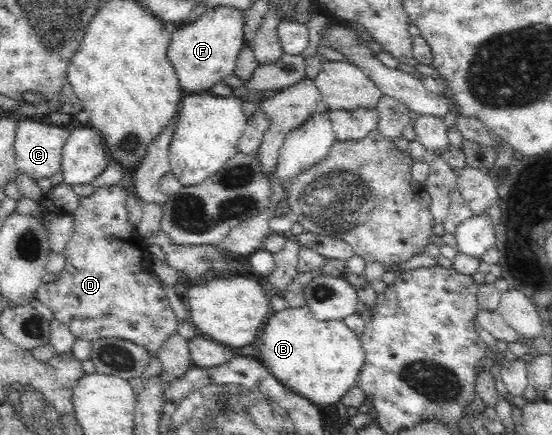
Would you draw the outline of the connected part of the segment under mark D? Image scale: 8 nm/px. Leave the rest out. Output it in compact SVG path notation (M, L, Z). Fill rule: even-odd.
M118 185L95 188L88 197L80 197L74 211L61 212L72 219L72 233L64 245L64 268L53 286L38 288L38 301L54 312L56 320L66 324L77 338L122 338L144 346L153 353L178 331L178 319L170 307L163 284L154 278L152 258L146 239L128 224L126 195Z

